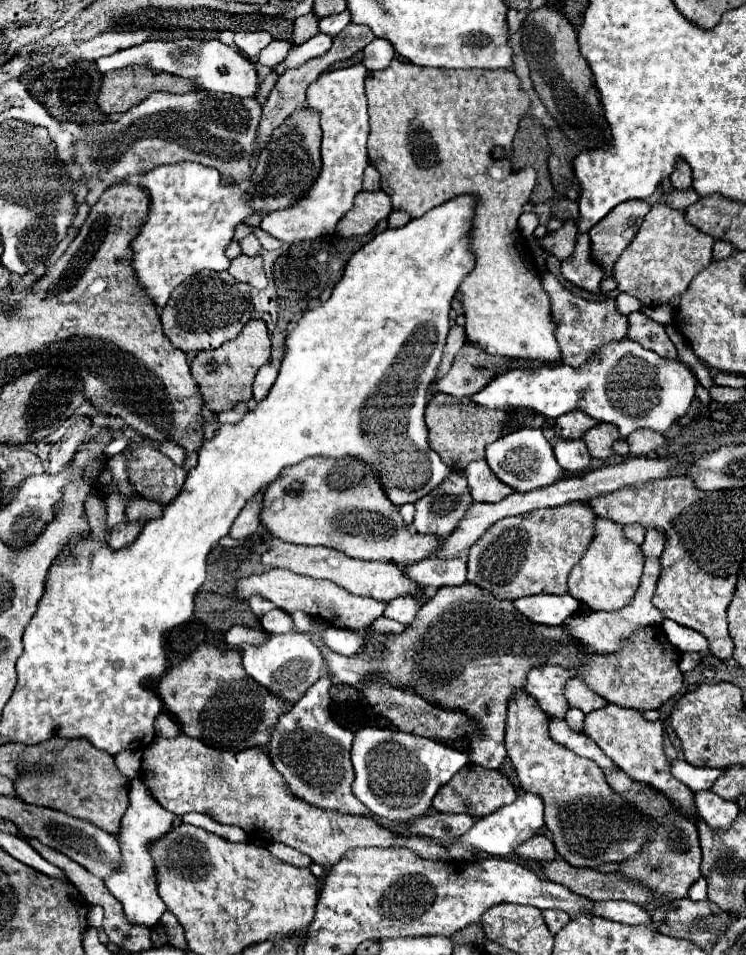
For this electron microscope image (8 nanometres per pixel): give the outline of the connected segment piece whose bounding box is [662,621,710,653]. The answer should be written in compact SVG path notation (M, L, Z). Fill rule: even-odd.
M664 621L662 627L666 627L666 633L670 635L670 643L686 653L686 651L698 651L698 653L706 653L710 647L708 647L708 639L704 635L700 635L698 631L692 631L692 629L686 629L674 621Z

